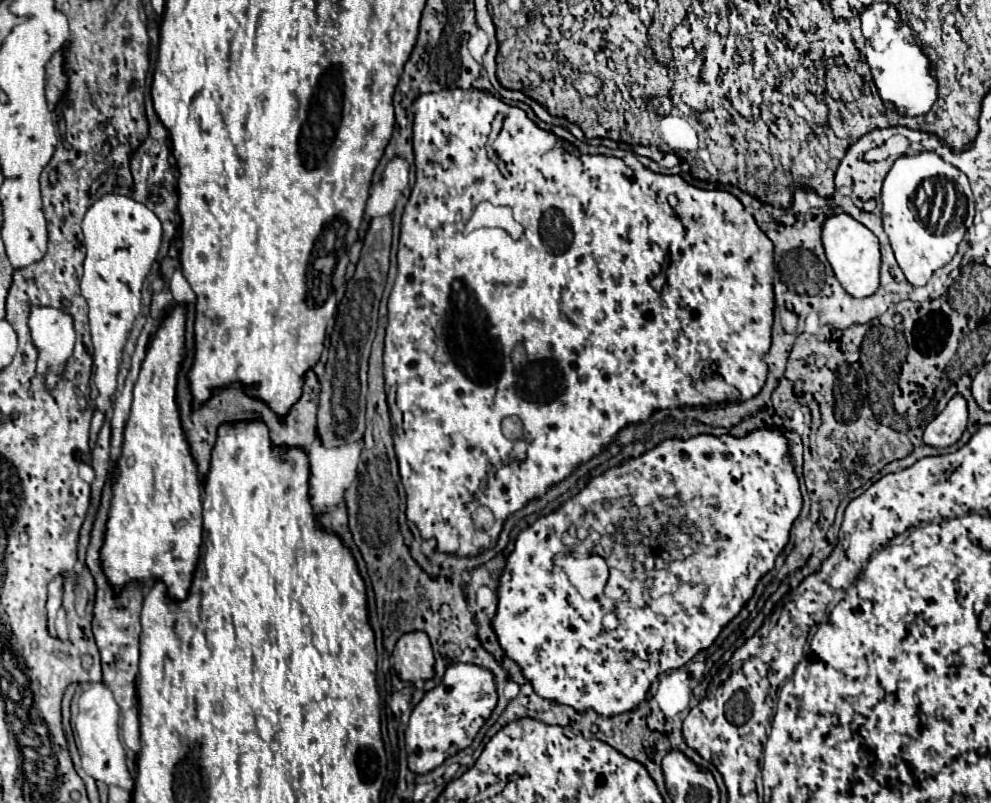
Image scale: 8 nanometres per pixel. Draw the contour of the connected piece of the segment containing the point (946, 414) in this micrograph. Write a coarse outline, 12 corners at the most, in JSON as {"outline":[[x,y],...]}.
{"outline":[[962,396],[926,426],[924,444],[954,446],[966,430]]}

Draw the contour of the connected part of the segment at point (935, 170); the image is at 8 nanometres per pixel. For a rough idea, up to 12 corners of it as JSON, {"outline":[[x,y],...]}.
{"outline":[[900,156],[884,232],[912,286],[956,256],[974,218],[966,174]]}

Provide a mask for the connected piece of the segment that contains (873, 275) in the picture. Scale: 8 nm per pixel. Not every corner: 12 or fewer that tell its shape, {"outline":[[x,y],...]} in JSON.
{"outline":[[850,214],[822,224],[826,258],[848,294],[878,290],[878,238]]}

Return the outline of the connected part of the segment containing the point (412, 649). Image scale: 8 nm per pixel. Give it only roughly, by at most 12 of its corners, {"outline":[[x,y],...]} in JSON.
{"outline":[[424,632],[404,634],[392,666],[400,680],[432,680],[434,654]]}

